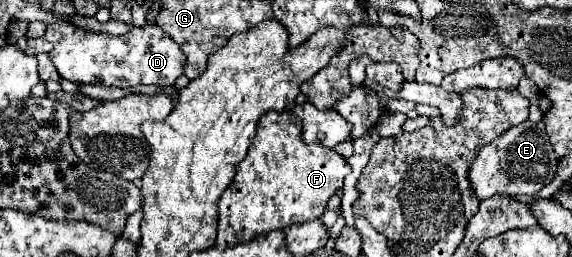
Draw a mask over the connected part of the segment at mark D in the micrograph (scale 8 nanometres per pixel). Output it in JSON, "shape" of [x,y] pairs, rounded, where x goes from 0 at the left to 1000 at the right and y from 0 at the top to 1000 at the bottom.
{"shape":[[[98,86],[80,109],[77,156],[91,163],[94,187],[87,202],[87,233],[98,257],[101,288],[136,335],[143,327],[178,327],[178,335],[241,335],[241,327],[304,327],[308,304],[322,288],[322,210],[315,179],[273,93],[259,93],[252,109],[231,109],[224,132],[196,140],[196,132],[164,132],[126,86]]]}

